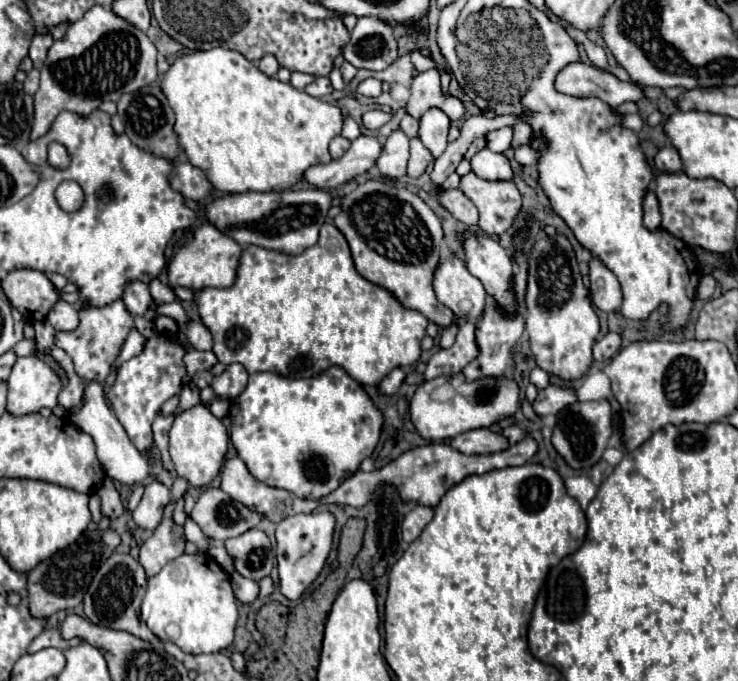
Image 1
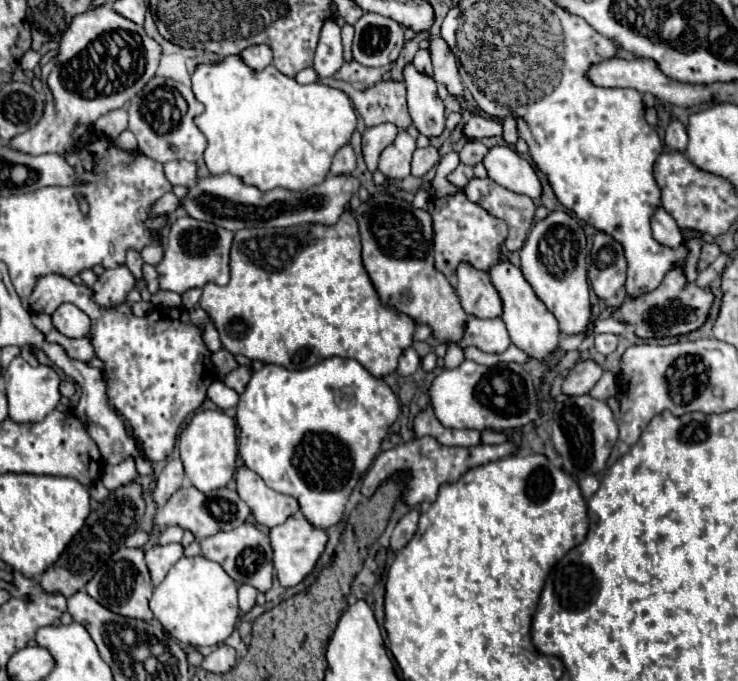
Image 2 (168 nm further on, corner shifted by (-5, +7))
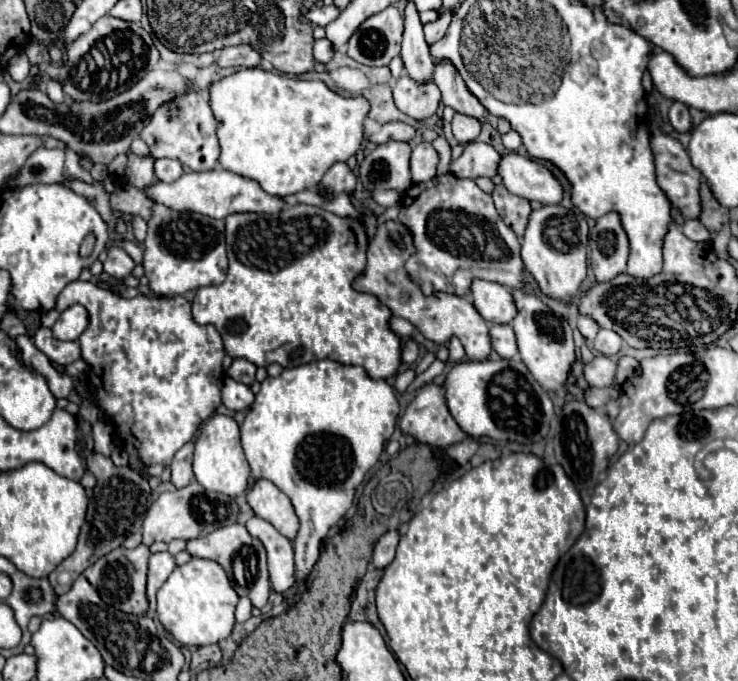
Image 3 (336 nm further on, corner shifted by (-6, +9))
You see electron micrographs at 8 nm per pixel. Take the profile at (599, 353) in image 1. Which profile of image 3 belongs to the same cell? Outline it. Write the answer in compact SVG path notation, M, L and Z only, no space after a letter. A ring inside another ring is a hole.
M602 328L594 340L594 348L604 356L616 356L622 348L622 338L614 334L614 330Z

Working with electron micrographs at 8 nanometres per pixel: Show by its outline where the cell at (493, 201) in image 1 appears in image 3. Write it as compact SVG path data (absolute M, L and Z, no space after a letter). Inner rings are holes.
M496 184L490 196L492 196L494 206L496 206L498 214L502 216L502 220L514 230L514 234L518 238L522 238L526 232L526 226L528 226L530 212L532 212L530 202L526 198L510 194L502 184Z

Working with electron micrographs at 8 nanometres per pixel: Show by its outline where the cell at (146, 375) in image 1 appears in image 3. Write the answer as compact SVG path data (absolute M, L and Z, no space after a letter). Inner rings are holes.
M74 280L72 284L68 284L56 298L56 306L72 306L72 304L82 304L86 310L88 310L88 316L90 316L90 326L82 332L82 358L90 364L90 372L88 372L88 378L92 382L92 386L96 388L96 398L98 398L98 404L100 408L106 412L106 416L110 418L110 422L116 426L116 432L120 434L120 438L124 442L130 442L134 444L134 448L138 450L140 454L140 460L150 466L150 464L162 464L162 466L168 466L174 458L174 454L186 444L192 440L194 432L198 430L198 426L218 408L220 404L220 386L222 386L222 380L224 380L224 370L222 370L222 358L224 358L224 346L222 346L222 338L220 334L214 330L214 326L200 326L194 322L192 318L192 312L190 312L190 300L184 298L184 296L172 296L172 298L164 298L164 296L136 296L132 300L128 298L120 298L116 294L112 294L110 290L104 290L100 288L98 284L94 282L82 282L82 280Z

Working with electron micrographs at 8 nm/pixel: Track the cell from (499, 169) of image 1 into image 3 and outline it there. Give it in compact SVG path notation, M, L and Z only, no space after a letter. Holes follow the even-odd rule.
M508 152L498 162L498 176L502 184L516 196L536 200L540 204L558 204L562 200L562 186L552 172L516 152Z

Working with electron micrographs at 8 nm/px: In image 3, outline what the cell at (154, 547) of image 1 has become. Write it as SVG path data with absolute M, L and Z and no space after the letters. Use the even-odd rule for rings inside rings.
M156 552L150 554L150 566L148 566L148 600L150 600L150 612L156 610L156 592L166 582L170 572L176 568L174 556L170 552Z

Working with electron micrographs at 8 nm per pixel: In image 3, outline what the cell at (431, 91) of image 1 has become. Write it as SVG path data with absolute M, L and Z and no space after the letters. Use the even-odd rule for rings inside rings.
M444 10L436 22L424 26L424 38L426 38L428 46L432 46L434 42L438 42L444 36L444 32L450 24L450 18L452 18L452 10Z

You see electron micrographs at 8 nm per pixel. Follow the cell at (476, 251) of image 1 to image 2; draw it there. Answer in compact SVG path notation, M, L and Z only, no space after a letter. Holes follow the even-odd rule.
M501 262L499 266L493 266L489 276L491 276L493 286L501 294L501 300L503 300L503 322L507 324L511 342L519 350L523 350L529 358L547 360L555 352L555 348L557 348L557 344L561 340L561 330L559 330L557 318L535 296L533 288L525 280L523 272L517 266L513 266L511 262Z

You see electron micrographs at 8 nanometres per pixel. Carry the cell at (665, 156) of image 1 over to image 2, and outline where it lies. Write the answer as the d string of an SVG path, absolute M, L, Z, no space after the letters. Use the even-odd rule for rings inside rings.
M671 120L671 124L667 126L665 144L677 152L683 152L687 148L687 130L679 120Z

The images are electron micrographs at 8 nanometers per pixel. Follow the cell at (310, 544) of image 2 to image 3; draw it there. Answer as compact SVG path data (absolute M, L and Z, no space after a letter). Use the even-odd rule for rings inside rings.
M254 516L246 522L250 534L262 540L268 552L268 572L270 582L276 592L286 592L296 582L296 566L294 566L294 546L292 540L282 536L270 522Z

